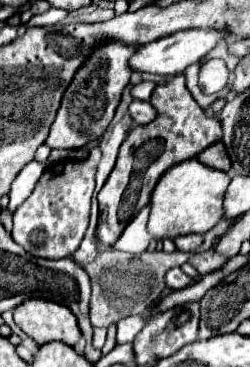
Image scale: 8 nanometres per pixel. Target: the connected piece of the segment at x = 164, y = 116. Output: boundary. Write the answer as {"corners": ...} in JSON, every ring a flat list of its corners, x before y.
{"corners":[[184,75,170,77,164,85,158,85,150,99,158,117,150,125,134,125,128,131,126,141,118,153,118,161,98,193,100,217,96,227,96,239,104,245,114,245,122,235,128,221,150,203,150,195,158,179,172,167,186,159,196,157,202,149,210,147,214,141,222,139,222,127,216,117,206,117,206,113,194,103,190,91,184,85]]}

